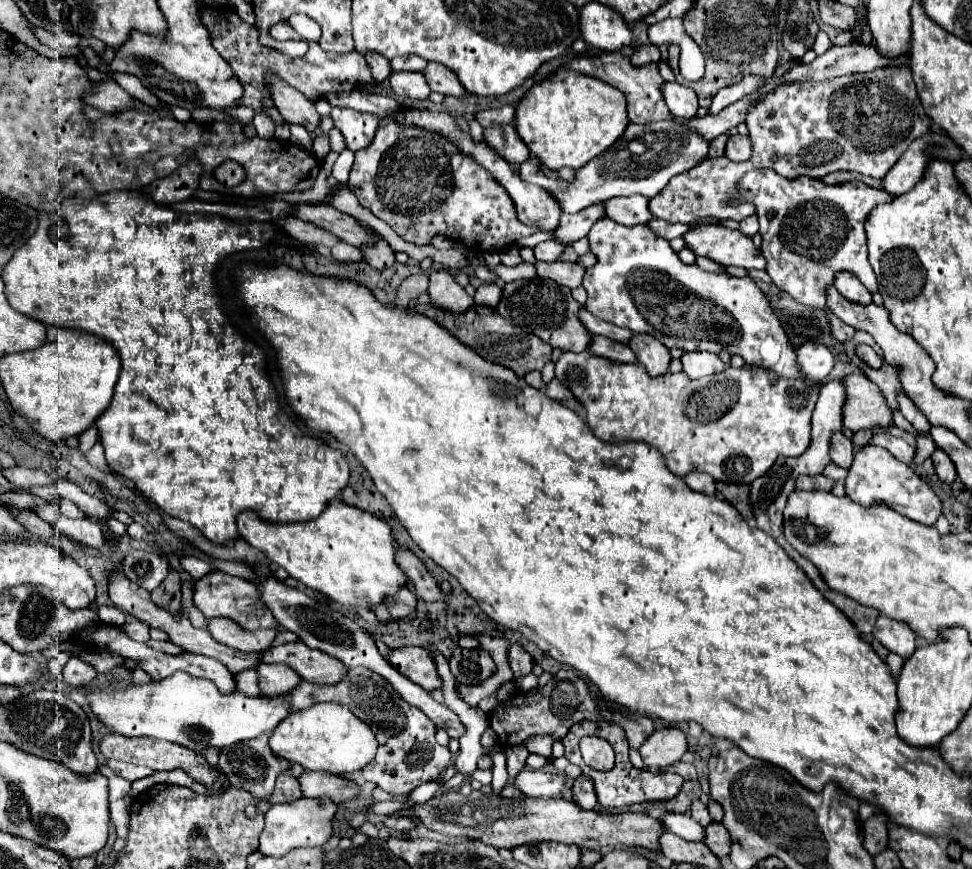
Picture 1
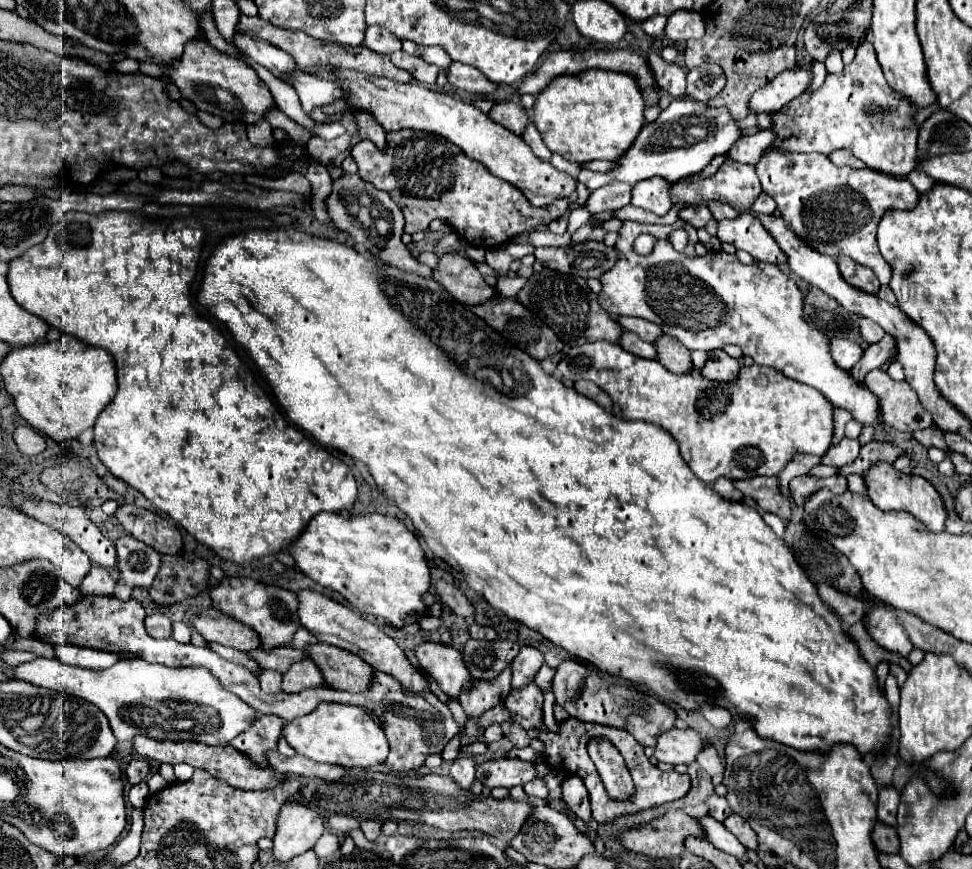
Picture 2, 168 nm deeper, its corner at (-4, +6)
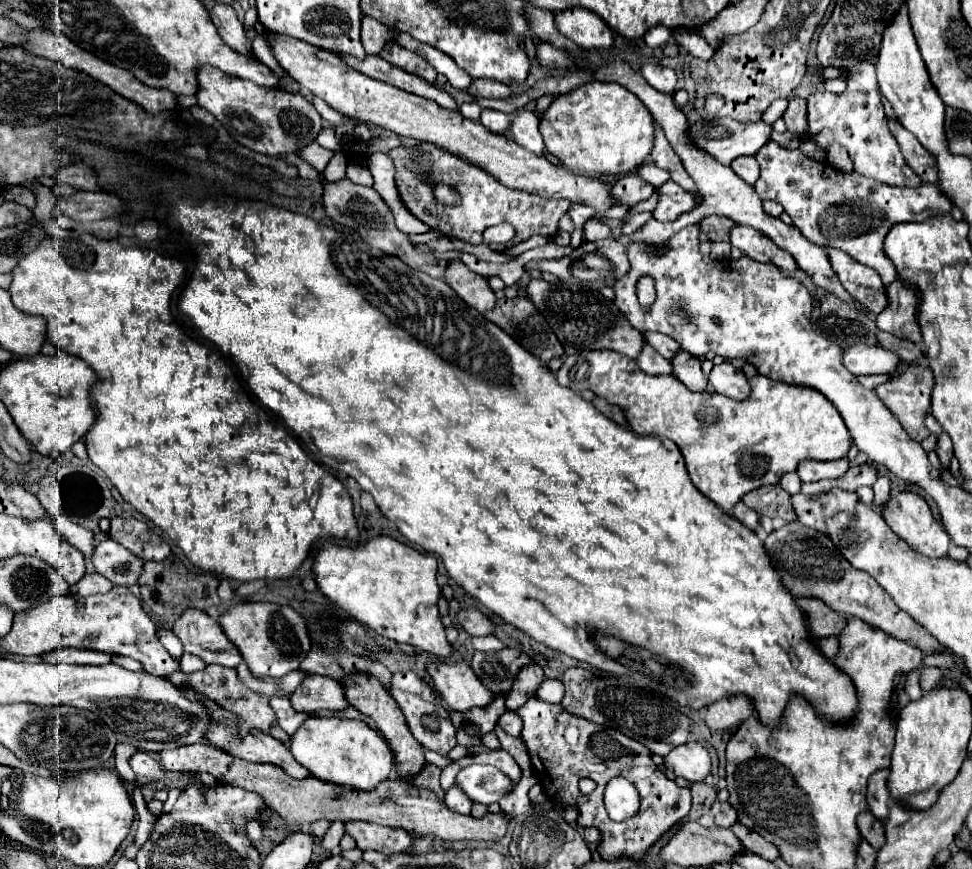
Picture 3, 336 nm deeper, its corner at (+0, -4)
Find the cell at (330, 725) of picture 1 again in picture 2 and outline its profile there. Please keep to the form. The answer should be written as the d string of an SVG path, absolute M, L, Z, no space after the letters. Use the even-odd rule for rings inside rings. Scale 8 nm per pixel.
M323 703L311 713L285 723L283 737L299 753L319 763L335 763L345 769L365 769L379 765L387 759L389 743L381 725L361 707Z

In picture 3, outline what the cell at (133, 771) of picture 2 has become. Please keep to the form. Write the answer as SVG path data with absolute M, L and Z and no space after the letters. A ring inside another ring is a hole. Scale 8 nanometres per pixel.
M135 751L133 757L129 759L129 765L131 765L131 769L135 771L135 775L141 781L155 783L155 781L163 781L165 779L159 763L149 753L145 753L145 751Z

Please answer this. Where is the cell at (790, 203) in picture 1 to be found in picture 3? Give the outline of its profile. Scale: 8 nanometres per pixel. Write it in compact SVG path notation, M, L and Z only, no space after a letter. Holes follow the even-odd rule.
M775 141L763 145L755 157L761 165L761 177L755 183L761 199L781 203L807 239L821 247L847 251L859 263L873 267L885 285L897 277L895 265L883 255L883 239L887 231L897 223L925 221L929 217L945 215L953 207L933 183L909 189L865 179L859 173L835 173L829 163L809 159L799 149L785 149Z

